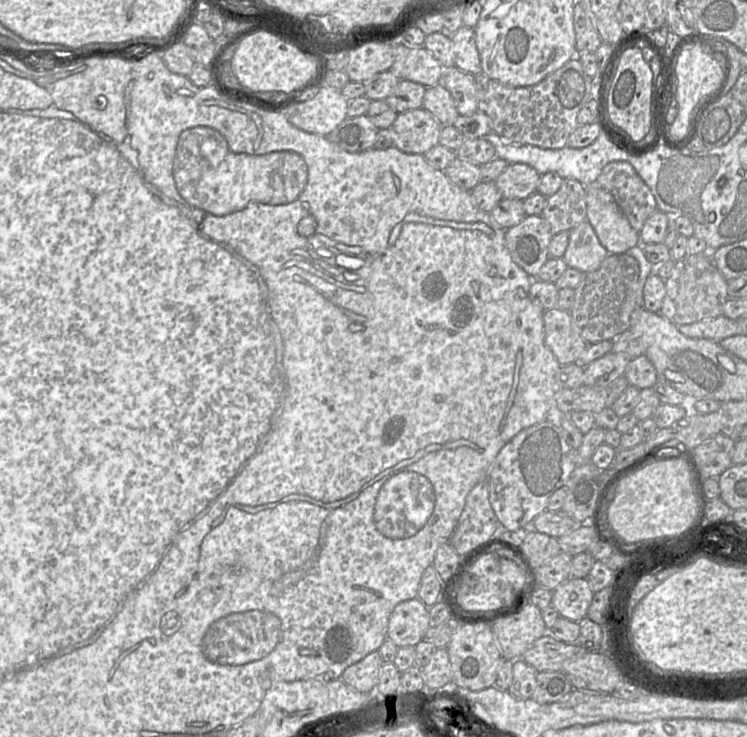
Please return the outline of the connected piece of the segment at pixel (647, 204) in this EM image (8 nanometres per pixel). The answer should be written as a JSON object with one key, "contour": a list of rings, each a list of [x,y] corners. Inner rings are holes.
{"contour":[[[628,162],[608,163],[596,184],[612,194],[637,232],[642,230],[646,220],[658,210],[650,188]]]}

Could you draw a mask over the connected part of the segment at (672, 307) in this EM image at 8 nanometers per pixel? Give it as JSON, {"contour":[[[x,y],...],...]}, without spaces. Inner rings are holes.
{"contour":[[[710,253],[687,255],[675,261],[671,276],[665,280],[666,294],[660,313],[676,326],[714,319],[723,313],[728,299],[727,283],[710,259]]]}

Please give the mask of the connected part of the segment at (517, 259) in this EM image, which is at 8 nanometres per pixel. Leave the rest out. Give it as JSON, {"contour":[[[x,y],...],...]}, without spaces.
{"contour":[[[527,215],[517,225],[505,229],[512,260],[531,277],[537,277],[549,259],[552,237],[551,226],[542,215]]]}

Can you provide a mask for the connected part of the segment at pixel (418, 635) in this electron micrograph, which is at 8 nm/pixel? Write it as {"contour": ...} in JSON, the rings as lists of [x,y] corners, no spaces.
{"contour":[[[414,598],[399,603],[388,621],[387,637],[399,647],[415,646],[424,639],[429,623],[429,607]]]}

